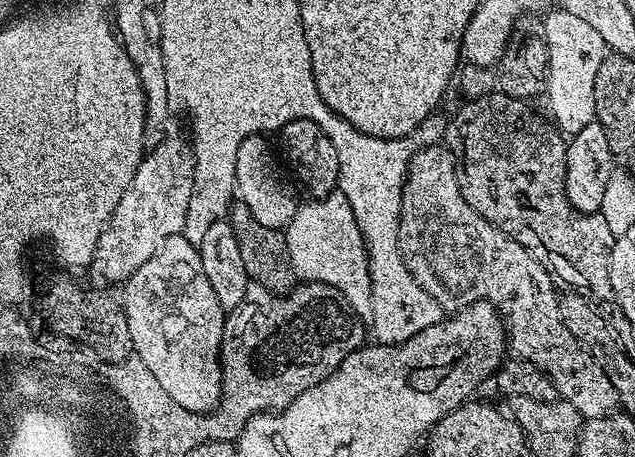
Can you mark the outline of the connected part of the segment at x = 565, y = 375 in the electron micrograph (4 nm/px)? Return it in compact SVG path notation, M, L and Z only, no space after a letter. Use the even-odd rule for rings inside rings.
M441 144L428 146L426 149L419 149L410 161L410 168L407 171L406 182L403 183L402 193L402 214L399 217L399 249L402 252L404 263L407 265L408 271L415 277L416 283L420 285L439 304L447 314L453 315L459 309L468 309L472 303L477 301L487 301L492 303L492 307L498 312L503 325L506 326L506 344L509 352L513 356L518 357L521 361L527 361L536 366L540 372L549 377L551 383L556 387L559 398L561 400L572 403L572 407L576 407L576 411L580 411L583 418L597 419L600 417L611 416L619 408L618 396L612 387L612 383L608 383L608 375L604 375L604 371L590 357L590 352L583 347L574 337L574 333L564 325L564 319L560 315L560 307L558 299L559 290L554 290L556 286L555 278L552 276L551 270L545 264L542 265L536 258L530 257L530 253L518 241L513 241L505 232L507 231L501 225L494 225L491 221L486 220L477 211L470 206L470 201L464 192L463 182L460 180L460 169L454 166L454 157L448 150L444 149Z

